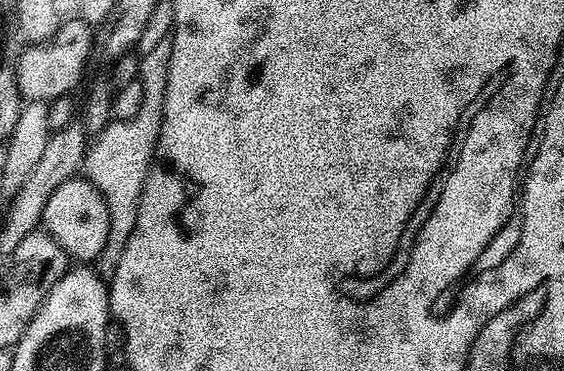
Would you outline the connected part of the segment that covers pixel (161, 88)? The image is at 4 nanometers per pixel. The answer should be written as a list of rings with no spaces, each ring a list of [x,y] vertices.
[[[165,39],[149,53],[140,55],[138,80],[143,87],[141,110],[137,110],[137,114],[133,114],[133,118],[128,120],[112,119],[87,145],[82,175],[105,198],[105,206],[109,210],[109,238],[97,261],[98,271],[103,274],[115,271],[117,262],[121,262],[121,250],[125,250],[125,242],[129,242],[133,226],[137,226],[137,206],[141,202],[141,190],[145,190],[145,182],[151,172],[151,164],[155,161],[155,147],[161,134],[165,90],[169,86],[169,58],[172,54],[171,41]]]

